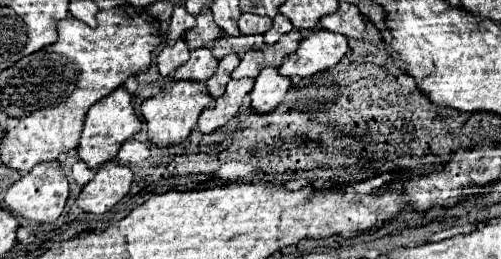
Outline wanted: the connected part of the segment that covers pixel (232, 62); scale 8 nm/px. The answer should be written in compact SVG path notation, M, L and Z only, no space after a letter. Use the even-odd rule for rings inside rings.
M230 53L230 55L226 55L226 57L220 61L218 71L206 81L206 85L208 85L208 95L210 95L210 97L218 99L218 97L226 91L226 85L228 85L228 81L230 81L230 73L232 73L234 67L238 67L238 63L240 63L240 57L238 57L236 53Z

